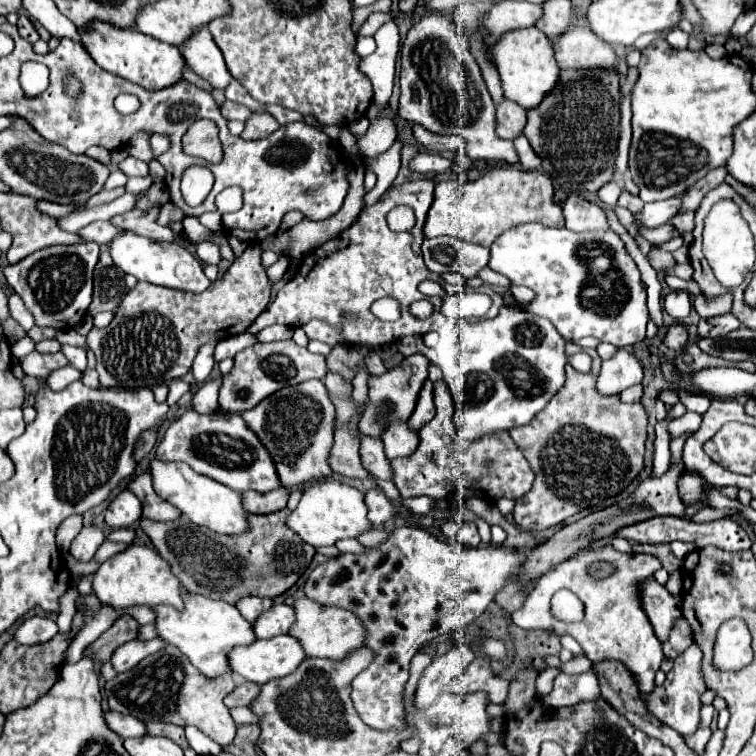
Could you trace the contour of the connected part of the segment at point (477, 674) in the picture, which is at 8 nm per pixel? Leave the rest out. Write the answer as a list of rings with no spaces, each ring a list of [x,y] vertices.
[[[477,657],[471,665],[453,679],[451,693],[471,693],[471,691],[487,691],[493,703],[505,703],[509,693],[509,679],[495,675],[487,657]]]

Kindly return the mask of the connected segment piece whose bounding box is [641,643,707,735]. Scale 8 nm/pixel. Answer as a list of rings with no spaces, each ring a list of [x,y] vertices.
[[[691,643],[691,647],[687,647],[677,659],[673,669],[667,673],[667,679],[663,685],[657,685],[649,695],[643,695],[641,699],[647,705],[647,711],[653,713],[659,721],[663,721],[665,725],[673,727],[675,731],[679,731],[681,735],[691,735],[699,723],[701,723],[701,695],[705,693],[707,685],[701,673],[701,659],[703,659],[703,651],[697,643]]]

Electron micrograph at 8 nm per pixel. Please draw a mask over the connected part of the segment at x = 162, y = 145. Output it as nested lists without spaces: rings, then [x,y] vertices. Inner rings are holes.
[[[155,133],[153,137],[151,137],[151,149],[153,149],[153,153],[159,157],[161,153],[165,153],[167,149],[169,149],[169,137],[167,135],[163,135],[163,133]]]

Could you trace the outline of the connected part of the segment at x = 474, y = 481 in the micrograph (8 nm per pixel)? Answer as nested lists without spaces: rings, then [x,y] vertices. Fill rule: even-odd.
[[[437,381],[433,389],[433,399],[437,413],[435,417],[419,431],[419,447],[415,453],[403,459],[393,459],[391,467],[395,471],[393,483],[397,485],[403,499],[429,495],[435,499],[451,499],[457,495],[457,485],[465,489],[467,495],[493,501],[497,497],[517,499],[525,495],[535,481],[535,471],[519,453],[509,435],[491,435],[479,439],[479,443],[465,443],[457,437],[453,419],[453,399],[445,381]]]

